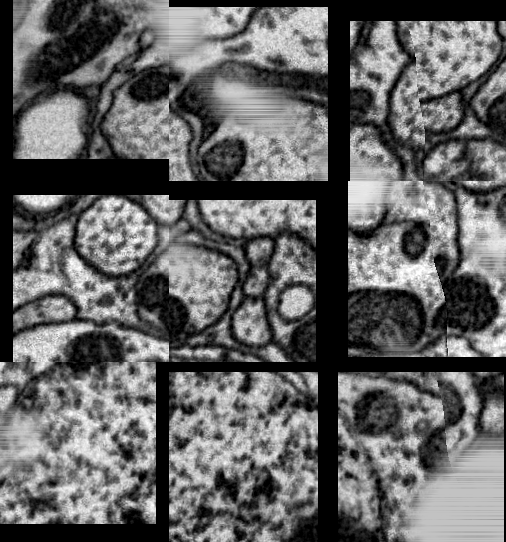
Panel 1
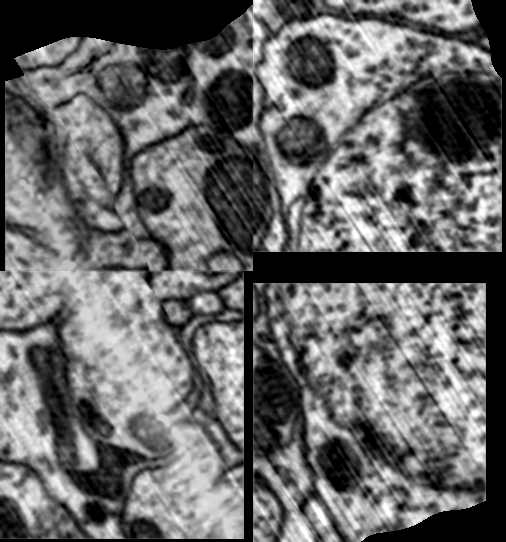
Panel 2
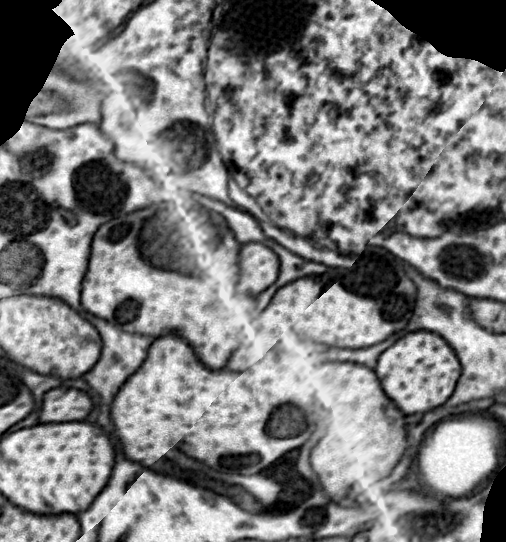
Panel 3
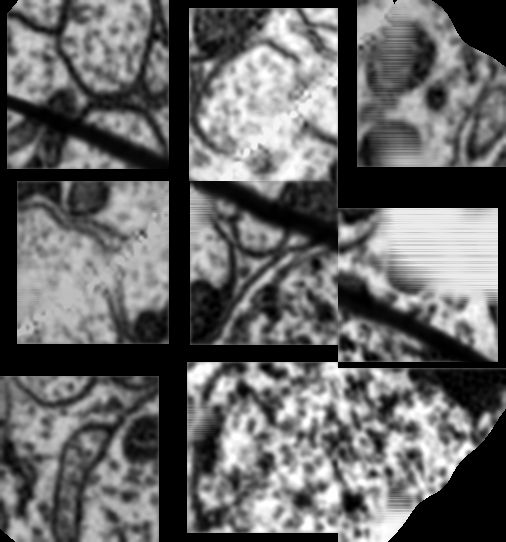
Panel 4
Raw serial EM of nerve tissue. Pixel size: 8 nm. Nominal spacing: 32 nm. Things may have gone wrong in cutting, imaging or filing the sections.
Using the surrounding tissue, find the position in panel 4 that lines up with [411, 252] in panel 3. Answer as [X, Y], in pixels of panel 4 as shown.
[198, 372]

